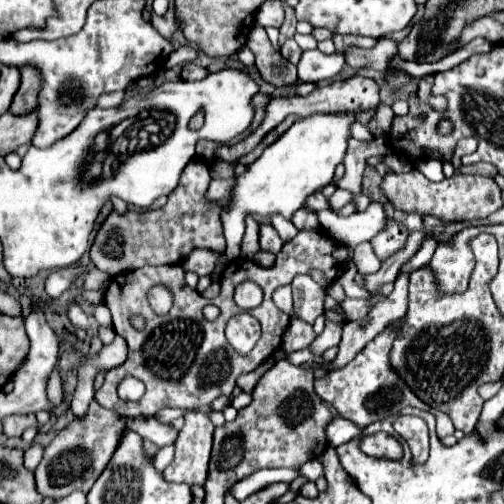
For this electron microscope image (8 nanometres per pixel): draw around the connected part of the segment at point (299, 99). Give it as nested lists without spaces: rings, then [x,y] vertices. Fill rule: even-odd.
[[[354,74],[354,76],[350,76],[350,78],[346,78],[346,80],[334,80],[332,84],[328,84],[328,86],[320,86],[320,88],[316,88],[312,94],[308,94],[308,96],[284,96],[284,98],[272,98],[270,102],[268,102],[268,106],[266,106],[266,114],[264,114],[264,120],[260,122],[260,126],[250,134],[250,136],[246,136],[244,140],[240,140],[238,144],[232,144],[232,146],[228,146],[228,144],[222,144],[222,146],[218,146],[218,150],[216,150],[216,158],[222,158],[222,160],[226,160],[226,162],[234,162],[234,160],[238,160],[240,156],[244,156],[244,154],[248,154],[250,150],[254,150],[256,146],[258,146],[258,142],[262,140],[262,136],[264,134],[268,134],[270,130],[274,130],[286,116],[290,116],[290,114],[296,114],[296,116],[300,116],[300,118],[306,118],[306,116],[314,116],[314,114],[332,114],[332,112],[362,112],[362,110],[374,110],[378,106],[378,84],[376,84],[376,80],[372,80],[372,78],[364,78],[364,76],[358,76],[358,74]]]

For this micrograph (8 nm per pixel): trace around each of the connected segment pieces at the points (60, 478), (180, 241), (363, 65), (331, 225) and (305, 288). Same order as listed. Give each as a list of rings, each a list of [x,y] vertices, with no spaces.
[[[92,400],[86,418],[70,422],[68,428],[62,430],[44,450],[44,458],[34,470],[36,490],[44,498],[54,498],[54,500],[64,498],[72,494],[74,490],[82,490],[84,494],[88,494],[96,478],[106,468],[110,456],[114,454],[124,428],[126,428],[124,416],[118,416],[116,412],[106,410],[100,404],[96,404],[96,400]]]
[[[192,160],[184,168],[178,186],[168,196],[168,202],[162,208],[150,212],[128,210],[124,216],[112,212],[98,230],[98,236],[90,250],[92,264],[108,274],[120,274],[148,264],[150,266],[178,264],[190,254],[192,248],[198,246],[224,252],[226,244],[220,224],[220,208],[204,200],[204,192],[208,184],[210,184],[210,174],[206,162]]]
[[[380,38],[374,48],[348,48],[344,56],[352,70],[386,72],[390,60],[398,56],[398,42],[392,38]]]
[[[372,202],[366,212],[352,214],[342,218],[332,210],[318,212],[318,220],[324,226],[324,232],[346,248],[356,248],[360,242],[372,240],[378,232],[386,228],[386,210],[380,202]]]
[[[296,276],[292,280],[294,294],[294,318],[314,322],[324,310],[324,290],[310,276]]]

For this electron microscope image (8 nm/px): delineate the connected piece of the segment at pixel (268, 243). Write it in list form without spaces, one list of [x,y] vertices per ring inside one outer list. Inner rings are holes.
[[[260,225],[260,249],[278,254],[284,243],[280,240],[277,231],[271,225]]]

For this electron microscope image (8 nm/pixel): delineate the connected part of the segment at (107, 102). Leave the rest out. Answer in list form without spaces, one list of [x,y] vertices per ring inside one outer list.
[[[112,92],[112,94],[104,94],[100,96],[98,100],[98,106],[100,108],[114,108],[114,106],[120,106],[124,102],[124,92]]]

